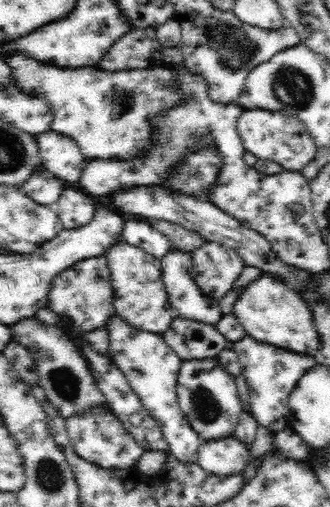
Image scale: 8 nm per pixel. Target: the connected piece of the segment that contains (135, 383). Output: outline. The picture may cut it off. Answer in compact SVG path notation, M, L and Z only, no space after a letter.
M118 313L108 317L105 328L109 333L111 360L137 393L143 408L158 422L168 442L171 457L185 463L193 462L203 440L186 421L178 403L177 379L183 359L166 344L161 334L143 332L122 319Z

